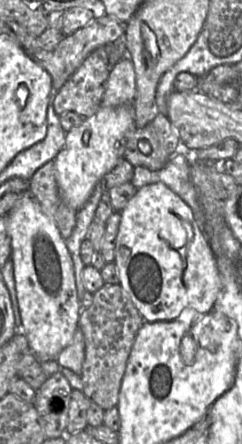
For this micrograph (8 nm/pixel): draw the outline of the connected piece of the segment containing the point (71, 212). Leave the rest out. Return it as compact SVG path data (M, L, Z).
M53 160L38 168L29 181L30 193L38 201L43 212L54 222L61 236L68 239L76 225L76 210L62 199Z

